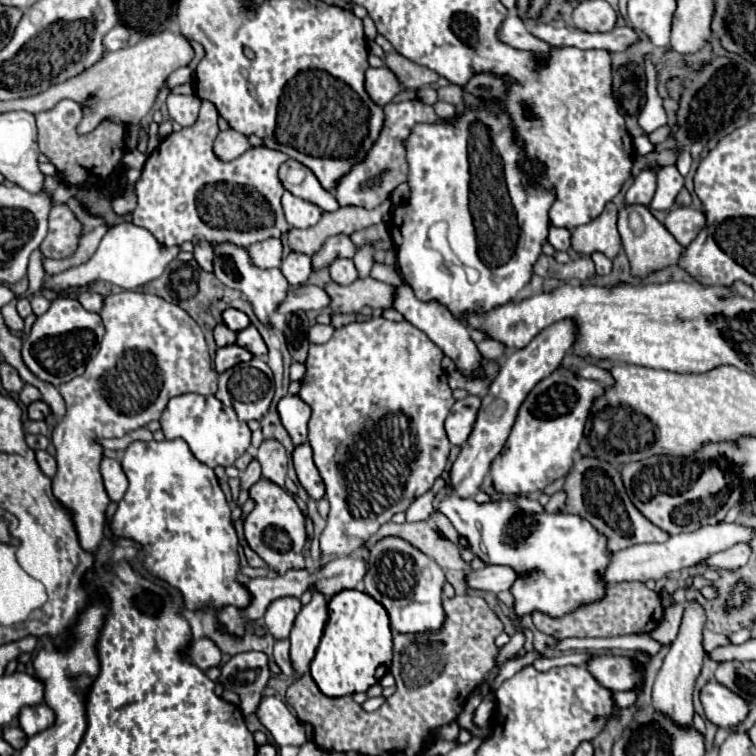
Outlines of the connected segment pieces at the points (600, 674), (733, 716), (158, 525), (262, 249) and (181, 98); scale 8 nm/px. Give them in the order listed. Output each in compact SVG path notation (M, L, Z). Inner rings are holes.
M600 655L586 667L598 679L598 683L612 691L626 691L636 685L644 685L644 677L638 673L638 665L632 657Z
M710 681L704 685L700 701L706 717L718 727L736 727L748 717L750 711L750 705L746 705L742 697L730 693L730 689L718 685L718 681Z
M182 439L162 441L162 443L158 443L158 441L150 441L150 443L136 441L136 443L132 443L132 445L124 451L124 455L122 455L122 467L124 467L124 473L126 473L130 485L128 485L126 495L124 495L122 501L118 503L118 509L116 509L114 517L112 517L112 523L110 523L112 533L114 533L116 537L126 537L126 539L132 539L132 541L136 541L136 543L142 545L140 555L142 555L144 567L148 569L148 573L150 573L152 577L162 579L162 581L170 583L172 587L176 587L176 589L180 591L182 601L184 601L184 611L204 611L204 609L214 609L214 611L218 611L218 609L224 609L224 607L228 607L228 605L234 605L234 607L238 607L238 609L246 609L246 605L250 605L252 597L250 597L250 591L246 589L246 585L236 579L236 577L240 577L238 535L236 535L236 529L234 529L234 523L232 523L230 507L228 507L226 497L224 497L224 493L222 493L222 489L220 489L220 485L218 485L218 479L216 479L214 471L212 471L210 467L202 465L202 463L192 455L190 447L188 447Z
M266 239L262 243L254 243L248 247L250 261L258 265L258 269L280 267L282 263L282 241L280 239Z
M170 93L166 99L168 105L168 113L170 117L180 123L182 127L192 125L198 117L198 109L200 109L200 99L196 95L174 95Z

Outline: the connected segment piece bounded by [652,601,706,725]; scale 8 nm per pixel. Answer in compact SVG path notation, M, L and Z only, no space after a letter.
M688 601L684 609L684 617L680 623L680 631L676 639L670 645L670 651L664 659L662 669L656 675L654 689L652 689L652 705L670 715L676 723L680 725L692 725L692 715L694 715L694 705L692 705L692 693L694 693L694 681L700 675L702 661L706 657L706 651L702 647L702 629L706 625L706 611L698 601Z

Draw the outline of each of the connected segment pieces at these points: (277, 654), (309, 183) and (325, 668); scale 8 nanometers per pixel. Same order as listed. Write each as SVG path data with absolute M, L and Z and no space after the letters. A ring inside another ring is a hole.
M278 639L276 645L274 645L274 661L282 669L284 675L294 675L294 671L290 667L290 659L288 659L288 649L290 649L290 641Z
M288 159L282 163L280 181L292 195L318 205L322 211L338 211L340 209L336 197L322 189L322 185L314 177L314 173L294 159Z
M350 589L336 593L328 603L328 621L316 657L310 665L312 679L328 697L344 697L368 691L378 683L378 669L390 667L392 633L386 609L368 593Z

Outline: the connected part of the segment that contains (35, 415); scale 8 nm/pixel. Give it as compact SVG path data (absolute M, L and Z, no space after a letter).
M34 401L28 405L28 417L30 419L44 419L50 413L50 407L44 401Z

